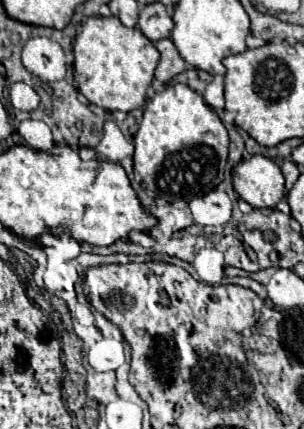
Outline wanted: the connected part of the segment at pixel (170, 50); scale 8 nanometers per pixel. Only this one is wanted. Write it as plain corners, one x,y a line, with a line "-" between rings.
170,38
158,40
156,48
160,52
160,62
156,66
156,74
154,76
160,82
170,82
176,74
180,74
180,72
186,70
186,64
180,58
180,54
178,54
178,50
176,50
176,46
174,46
174,42

